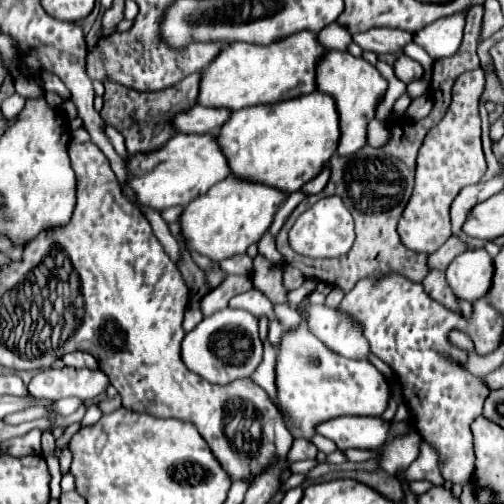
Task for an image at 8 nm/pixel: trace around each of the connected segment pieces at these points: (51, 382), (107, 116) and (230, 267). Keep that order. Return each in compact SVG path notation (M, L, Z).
M42 369L34 375L28 385L28 391L36 399L56 401L62 397L78 397L84 403L106 393L110 379L100 369Z
M192 73L190 77L182 79L178 85L154 93L138 93L134 89L126 89L124 85L114 85L112 81L104 81L106 93L100 115L106 121L106 125L116 127L124 135L130 155L152 153L154 149L162 149L162 145L166 145L166 141L170 141L170 137L176 135L172 119L174 115L192 109L196 105L198 85L200 85L200 73Z
M242 253L242 257L228 257L226 261L220 263L220 267L230 275L230 273L236 273L236 275L250 275L252 273L252 259Z

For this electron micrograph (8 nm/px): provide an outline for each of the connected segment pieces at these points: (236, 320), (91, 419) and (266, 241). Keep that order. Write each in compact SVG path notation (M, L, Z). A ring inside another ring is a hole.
M222 309L204 317L182 341L182 361L186 367L210 383L226 385L250 377L262 361L262 341L258 337L258 319L242 309Z
M92 404L81 421L82 427L95 424L103 416L98 404Z
M268 231L268 233L264 233L264 235L262 235L262 239L258 241L258 251L260 251L268 261L272 261L272 263L276 263L276 265L282 265L282 255L276 251L274 237L272 237L272 233L270 233L270 231Z

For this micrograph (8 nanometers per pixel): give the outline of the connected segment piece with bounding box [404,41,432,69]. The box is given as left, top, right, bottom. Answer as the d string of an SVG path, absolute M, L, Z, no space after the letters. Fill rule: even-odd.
M414 41L412 43L408 43L406 47L404 47L404 53L408 55L408 57L412 57L412 59L416 59L424 69L428 69L430 65L432 65L432 59L430 59L430 55L420 47L420 45L416 45Z

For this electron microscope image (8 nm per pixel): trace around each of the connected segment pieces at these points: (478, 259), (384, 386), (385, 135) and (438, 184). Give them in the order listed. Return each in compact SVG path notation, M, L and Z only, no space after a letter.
M474 249L458 255L446 271L446 279L454 293L468 303L474 303L490 291L494 277L494 259L484 249Z
M302 321L294 333L282 337L276 365L276 387L286 427L294 437L306 439L314 435L318 423L340 415L380 417L380 413L372 411L386 411L390 399L388 381L372 363L332 353L308 331L306 321Z
M374 119L374 121L368 125L368 143L370 143L372 147L382 147L382 145L386 145L386 141L390 141L388 123Z
M482 69L462 73L452 85L452 103L446 117L428 131L424 145L418 153L414 193L400 217L398 235L406 249L432 255L438 251L450 231L450 205L462 187L474 185L486 173L486 161L480 141L480 115L478 105L484 93L486 75Z

